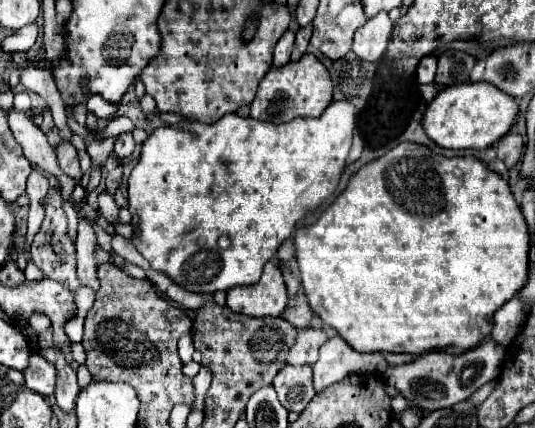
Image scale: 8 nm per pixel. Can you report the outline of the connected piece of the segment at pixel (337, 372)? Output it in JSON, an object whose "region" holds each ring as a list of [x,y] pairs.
{"region":[[[340,335],[330,337],[320,347],[320,359],[314,363],[314,389],[344,379],[348,373],[384,373],[388,363],[382,353],[358,353]]]}

